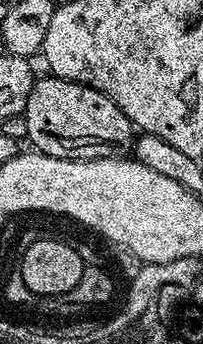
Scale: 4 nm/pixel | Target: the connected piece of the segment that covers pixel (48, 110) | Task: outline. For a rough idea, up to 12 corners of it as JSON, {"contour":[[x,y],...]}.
{"contour":[[37,77],[27,141],[55,158],[123,158],[132,122],[101,90]]}

